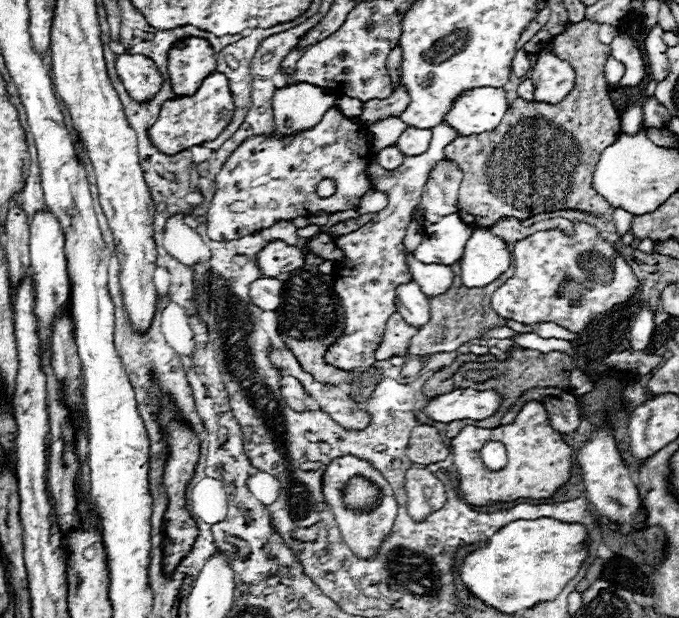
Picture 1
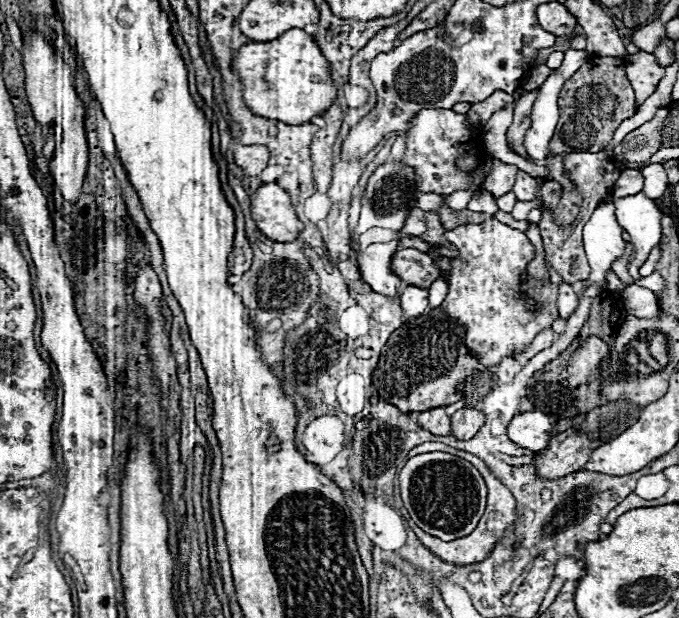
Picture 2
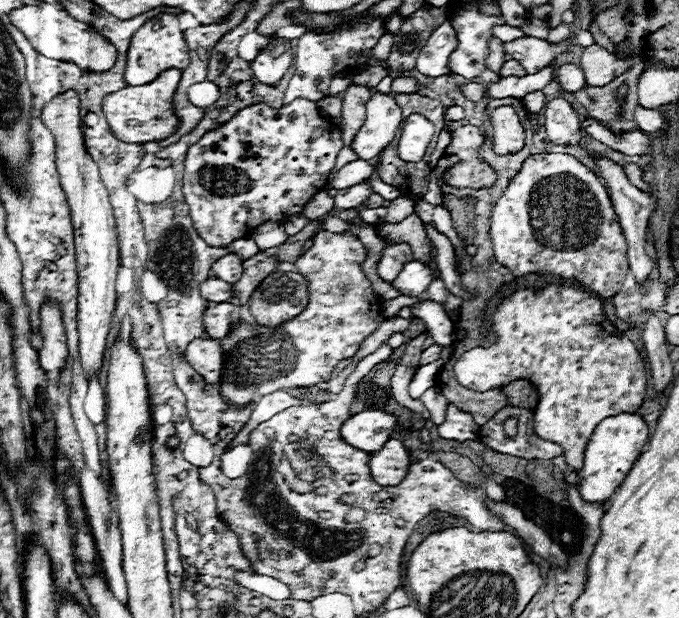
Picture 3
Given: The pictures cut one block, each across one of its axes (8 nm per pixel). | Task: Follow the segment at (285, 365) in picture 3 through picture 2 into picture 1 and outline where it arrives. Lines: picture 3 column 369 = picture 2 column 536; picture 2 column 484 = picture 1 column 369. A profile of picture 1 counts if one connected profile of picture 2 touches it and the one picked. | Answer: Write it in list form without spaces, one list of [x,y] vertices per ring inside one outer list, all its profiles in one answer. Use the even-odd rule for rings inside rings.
[[[438,124],[432,128],[432,142],[426,152],[414,158],[404,158],[402,166],[388,172],[384,170],[376,158],[370,160],[368,164],[368,174],[370,180],[374,180],[374,186],[382,192],[388,194],[388,204],[382,212],[376,212],[374,218],[358,228],[356,232],[350,232],[346,236],[338,236],[334,244],[344,252],[344,268],[336,272],[336,282],[334,290],[342,300],[342,306],[346,310],[346,320],[344,320],[344,332],[336,342],[332,342],[324,354],[324,360],[340,370],[346,372],[356,372],[370,368],[376,358],[374,352],[382,342],[386,320],[396,312],[394,298],[396,298],[396,286],[404,284],[406,280],[412,280],[412,274],[406,264],[406,254],[404,254],[404,234],[406,234],[406,224],[410,220],[412,210],[420,202],[420,190],[422,184],[428,178],[428,172],[432,166],[444,158],[444,148],[450,140],[454,140],[458,134],[446,126]]]

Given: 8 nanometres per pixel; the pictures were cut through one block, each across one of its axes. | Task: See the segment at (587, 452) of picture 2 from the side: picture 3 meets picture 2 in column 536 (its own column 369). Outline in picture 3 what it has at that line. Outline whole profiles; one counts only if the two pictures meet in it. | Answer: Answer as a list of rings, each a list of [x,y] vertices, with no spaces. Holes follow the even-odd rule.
[[[390,438],[378,452],[372,452],[368,458],[370,476],[380,486],[400,484],[408,472],[408,464],[410,454],[396,438]]]

